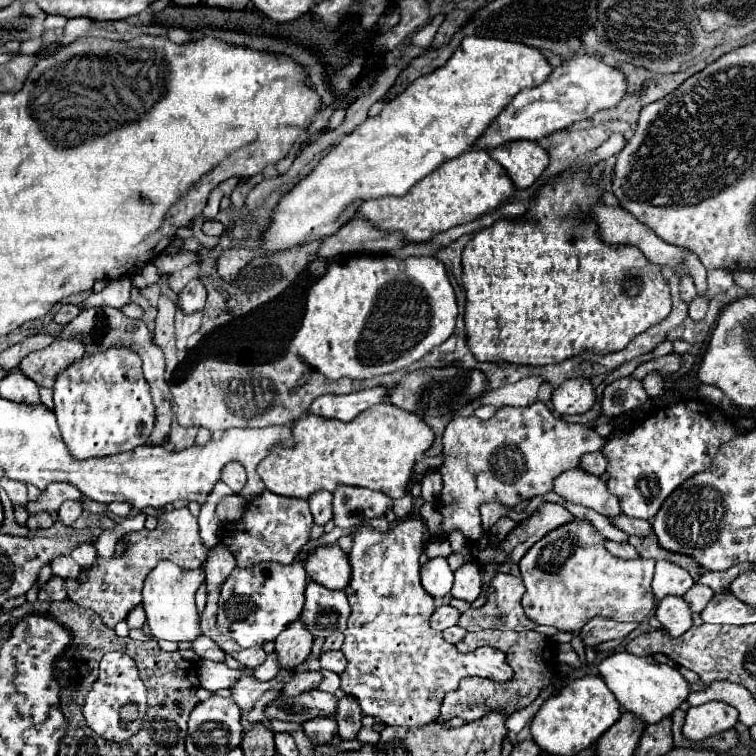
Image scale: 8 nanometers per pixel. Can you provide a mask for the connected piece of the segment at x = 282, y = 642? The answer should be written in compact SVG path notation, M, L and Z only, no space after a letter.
M296 620L290 624L290 628L284 628L284 632L274 640L276 654L282 668L296 668L300 666L312 652L314 636L310 636L310 630Z

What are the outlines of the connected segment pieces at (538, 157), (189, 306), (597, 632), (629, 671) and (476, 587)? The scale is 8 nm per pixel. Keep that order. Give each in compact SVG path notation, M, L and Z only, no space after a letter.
M512 140L488 152L498 164L502 164L516 188L528 188L548 166L546 150L532 140Z
M194 278L188 282L186 290L180 292L180 308L190 314L190 312L196 312L196 310L202 310L204 308L204 302L206 302L206 286L200 278Z
M592 618L580 632L586 646L598 646L608 640L620 640L630 636L638 628L636 622L618 622L612 618Z
M616 652L604 658L598 670L612 694L616 696L616 700L620 702L620 706L640 716L646 724L654 724L664 716L670 716L692 692L688 680L676 668L662 664L652 656L632 656L628 652Z
M468 560L454 572L454 586L450 594L454 598L474 602L480 594L480 588L482 588L480 566L476 564L476 560Z

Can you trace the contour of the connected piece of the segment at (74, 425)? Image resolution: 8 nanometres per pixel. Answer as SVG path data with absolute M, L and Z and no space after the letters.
M126 346L106 348L90 356L88 352L82 360L70 364L70 368L62 370L56 376L54 384L54 412L58 418L58 426L62 432L62 440L70 448L76 458L92 458L92 456L108 456L126 450L134 450L140 444L146 444L150 432L156 422L156 408L150 396L150 384L142 376L142 360L138 360L138 352Z

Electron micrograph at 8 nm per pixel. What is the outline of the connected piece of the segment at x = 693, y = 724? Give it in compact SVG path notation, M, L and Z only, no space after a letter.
M706 702L700 706L690 706L686 712L686 722L682 734L690 742L702 742L724 730L734 728L738 722L738 710L726 702Z

